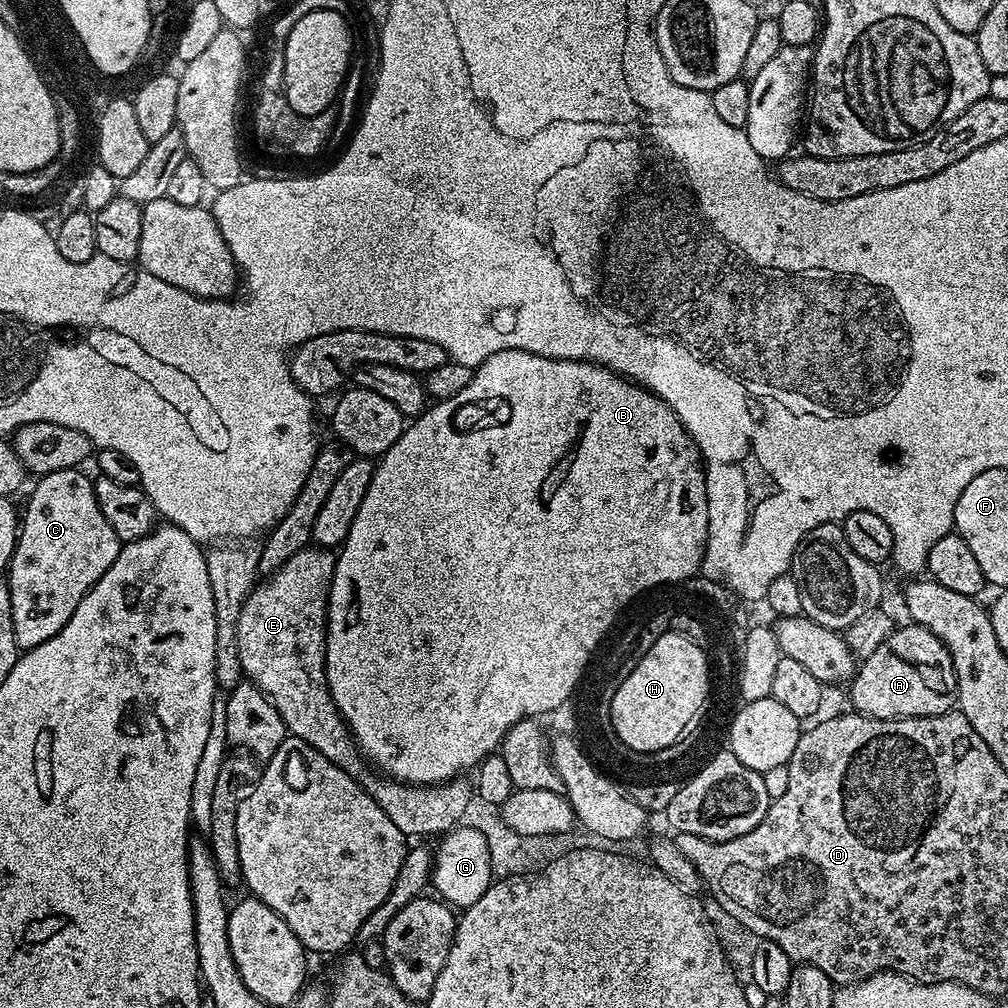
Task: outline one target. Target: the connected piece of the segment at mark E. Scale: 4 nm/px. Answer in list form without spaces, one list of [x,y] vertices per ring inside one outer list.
[[[309,546],[298,550],[294,558],[285,562],[271,576],[261,579],[245,598],[242,614],[238,614],[238,659],[244,676],[261,688],[271,704],[276,707],[282,722],[291,735],[302,738],[318,754],[322,754],[334,766],[350,775],[363,777],[366,761],[356,747],[356,741],[348,725],[340,716],[338,706],[328,689],[324,659],[326,658],[326,634],[328,633],[328,595],[336,556],[327,548]]]

